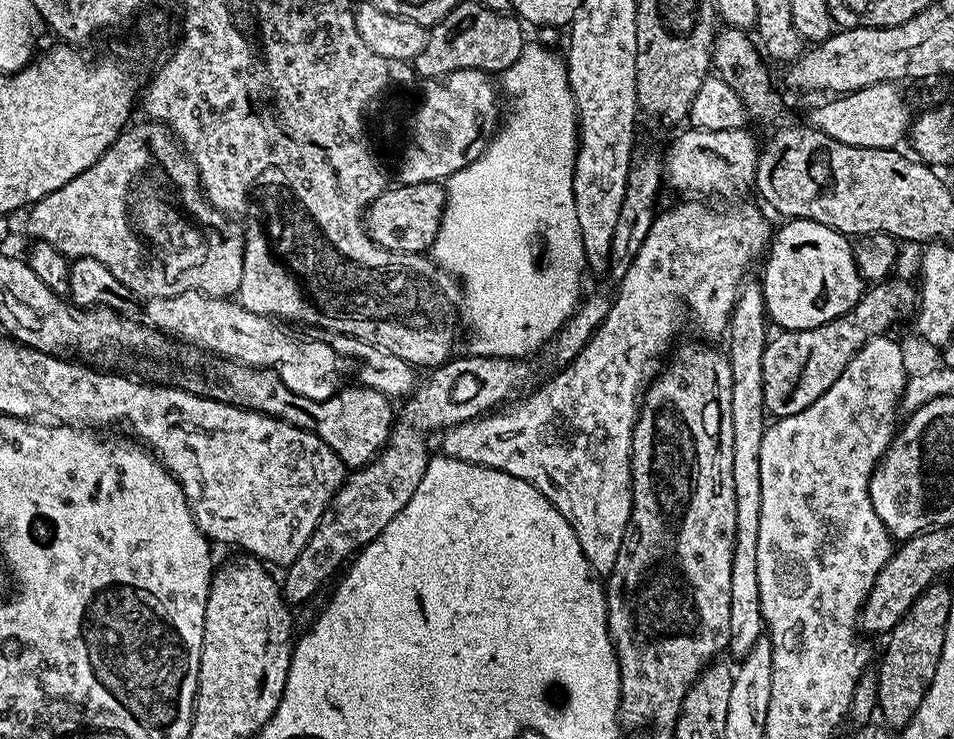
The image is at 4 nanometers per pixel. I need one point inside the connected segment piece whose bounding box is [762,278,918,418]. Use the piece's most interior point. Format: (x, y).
(798, 367)

